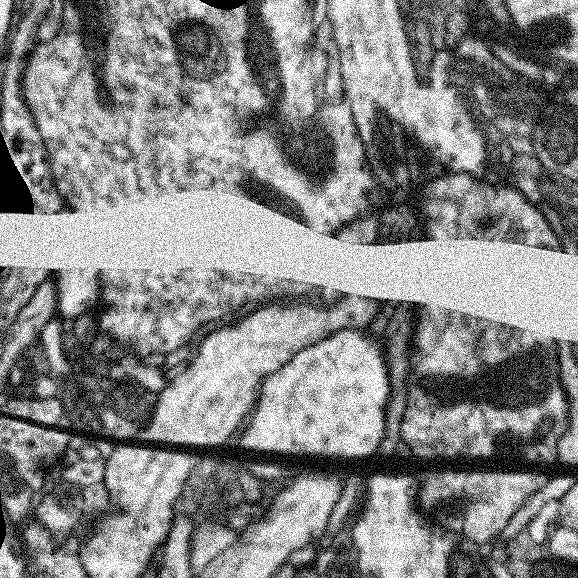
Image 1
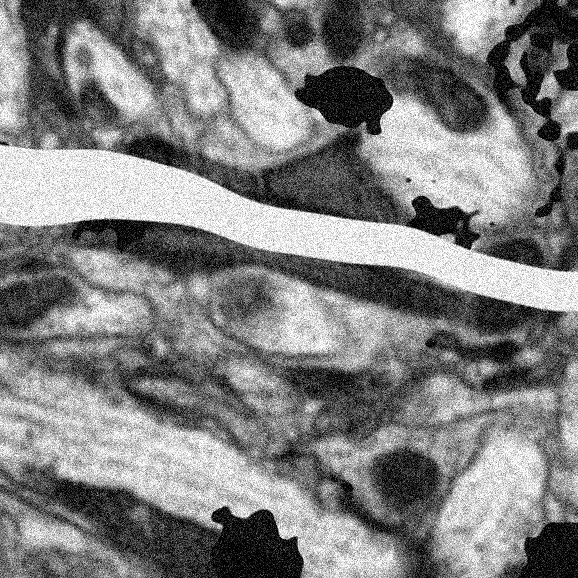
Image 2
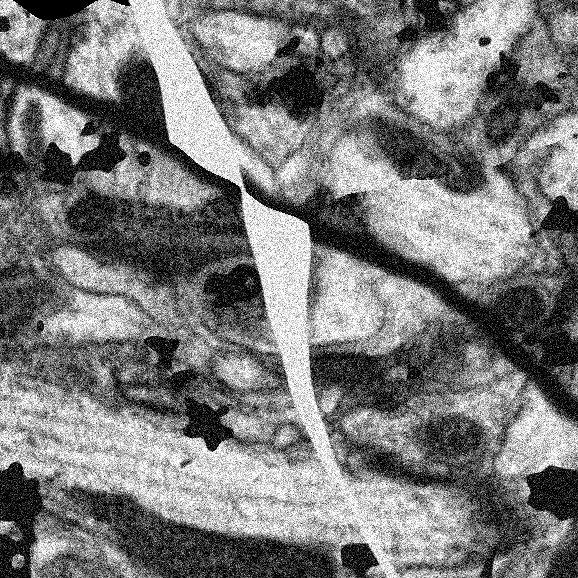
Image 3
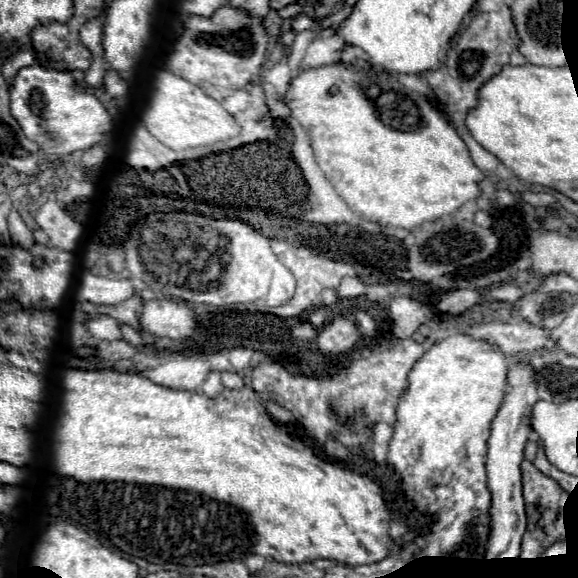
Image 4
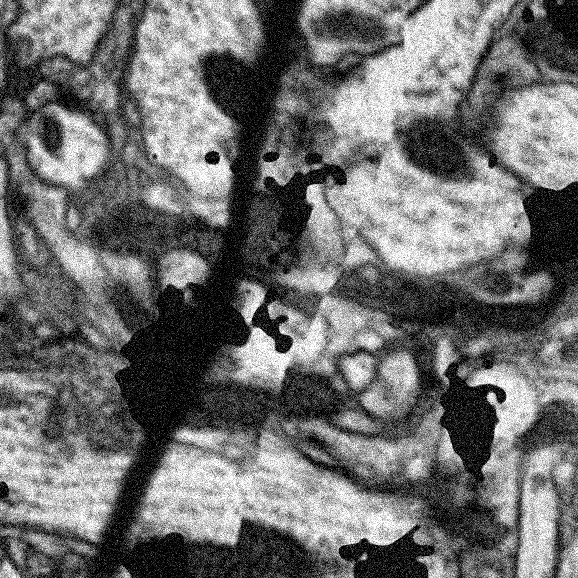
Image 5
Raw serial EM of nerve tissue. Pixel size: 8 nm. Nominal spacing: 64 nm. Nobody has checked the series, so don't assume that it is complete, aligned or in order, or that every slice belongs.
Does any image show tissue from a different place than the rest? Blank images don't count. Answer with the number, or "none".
1

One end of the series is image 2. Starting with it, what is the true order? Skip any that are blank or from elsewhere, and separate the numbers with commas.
2, 3, 4, 5

